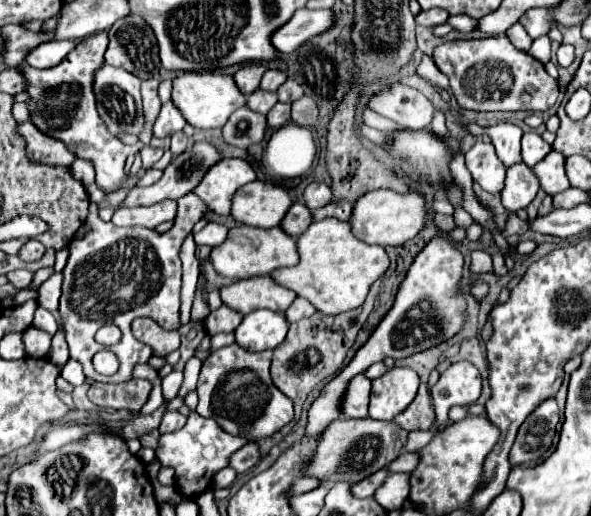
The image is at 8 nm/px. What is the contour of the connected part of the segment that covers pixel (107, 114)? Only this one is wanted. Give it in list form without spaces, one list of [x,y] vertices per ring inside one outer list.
[[[103,65],[95,71],[95,79],[93,79],[93,93],[97,99],[97,111],[99,117],[103,119],[107,131],[113,137],[119,137],[121,133],[133,133],[139,135],[145,127],[145,115],[143,115],[143,105],[141,105],[141,95],[139,95],[139,85],[141,81],[123,71],[121,67],[113,67],[113,65]]]

